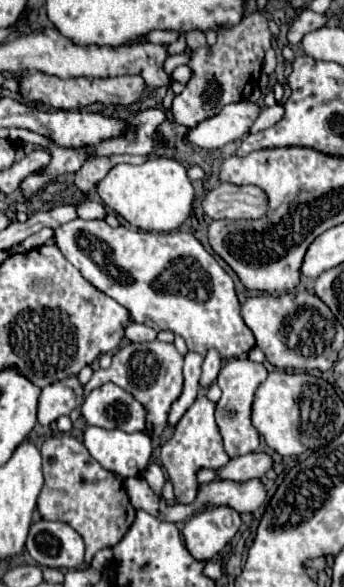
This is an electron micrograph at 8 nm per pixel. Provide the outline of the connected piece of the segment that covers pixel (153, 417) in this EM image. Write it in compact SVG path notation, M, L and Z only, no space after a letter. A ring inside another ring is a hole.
M150 341L148 343L130 343L122 347L114 357L112 364L107 369L94 371L90 381L84 386L84 394L88 395L96 387L113 381L132 393L136 401L140 401L148 413L146 417L146 431L152 437L162 435L166 427L166 417L172 407L172 403L180 397L182 393L182 355L176 351L172 343L162 343L162 341ZM148 351L150 351L150 365L148 365Z

